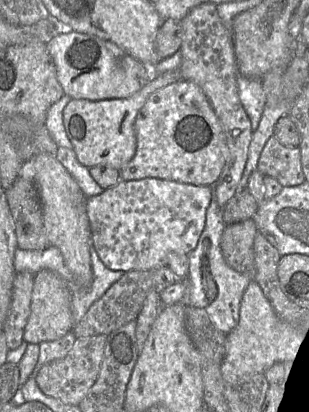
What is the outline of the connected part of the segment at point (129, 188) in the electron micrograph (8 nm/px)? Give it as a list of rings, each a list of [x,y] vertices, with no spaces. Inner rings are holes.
[[[159,178],[122,180],[101,194],[86,199],[92,247],[104,265],[113,271],[154,270],[167,266],[170,254],[189,256],[200,240],[206,223],[206,212],[213,197],[212,186],[198,186]]]

